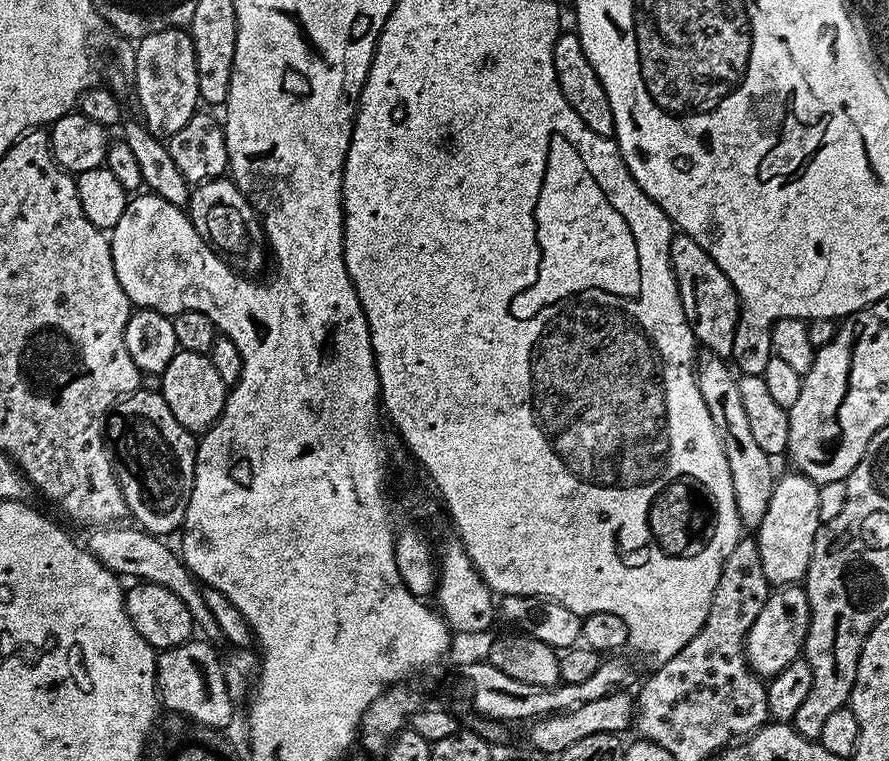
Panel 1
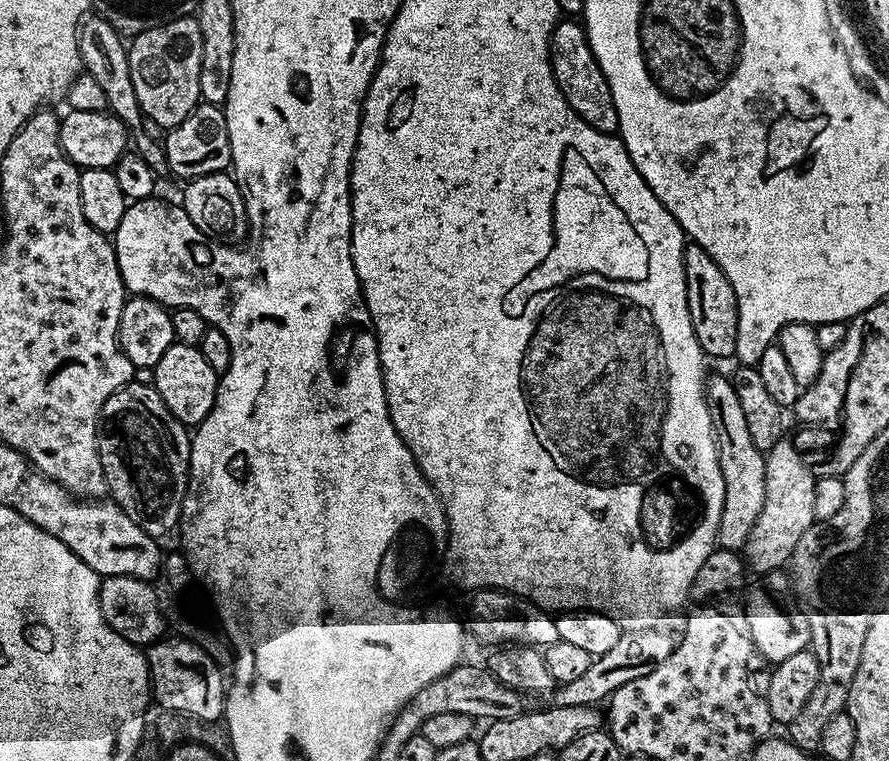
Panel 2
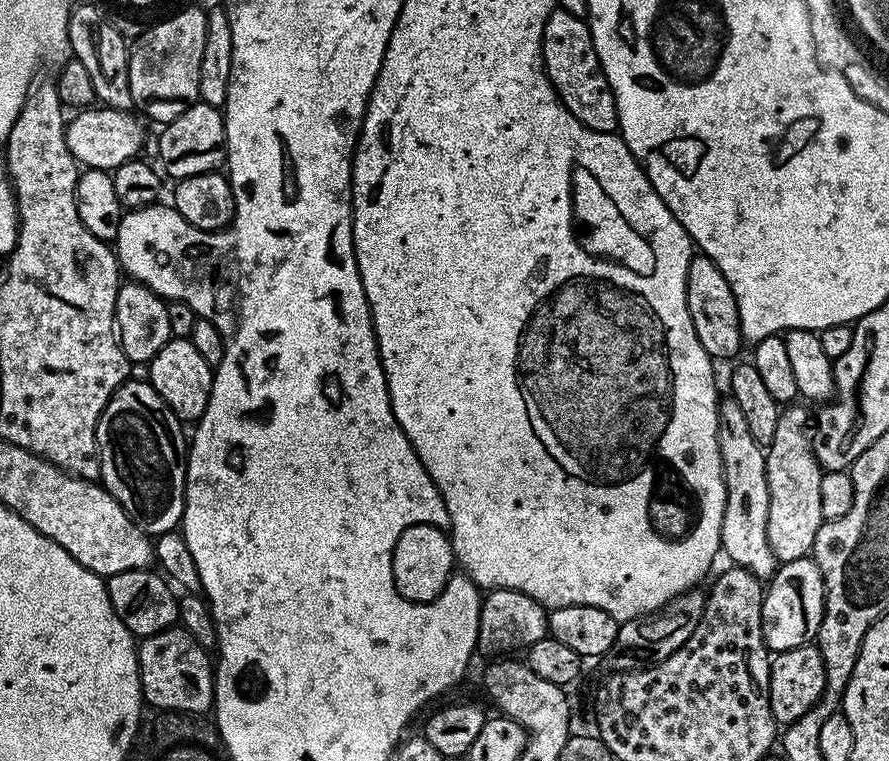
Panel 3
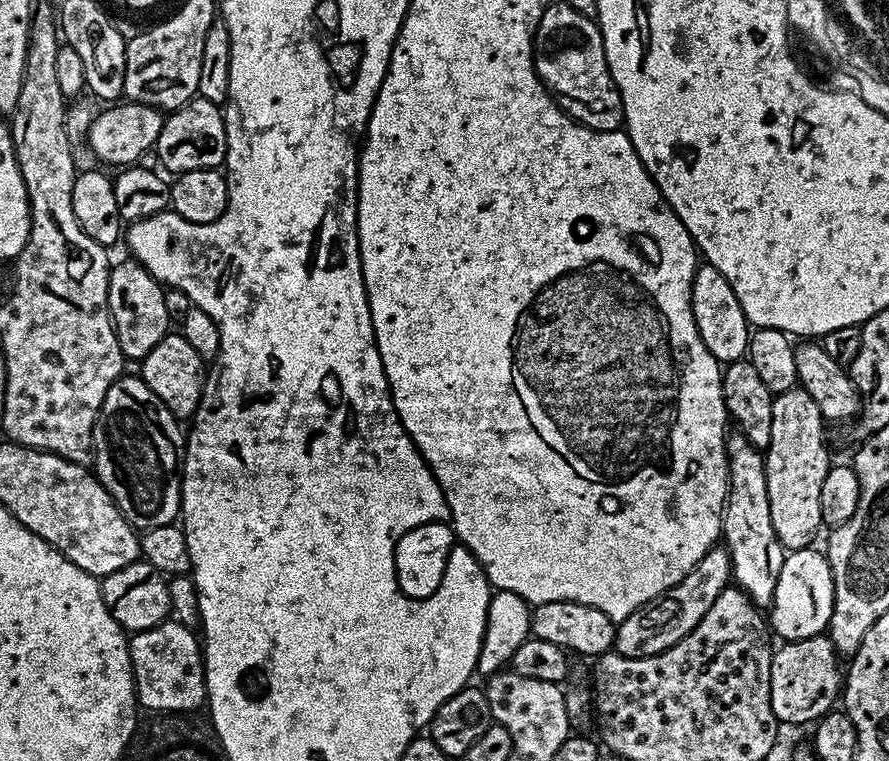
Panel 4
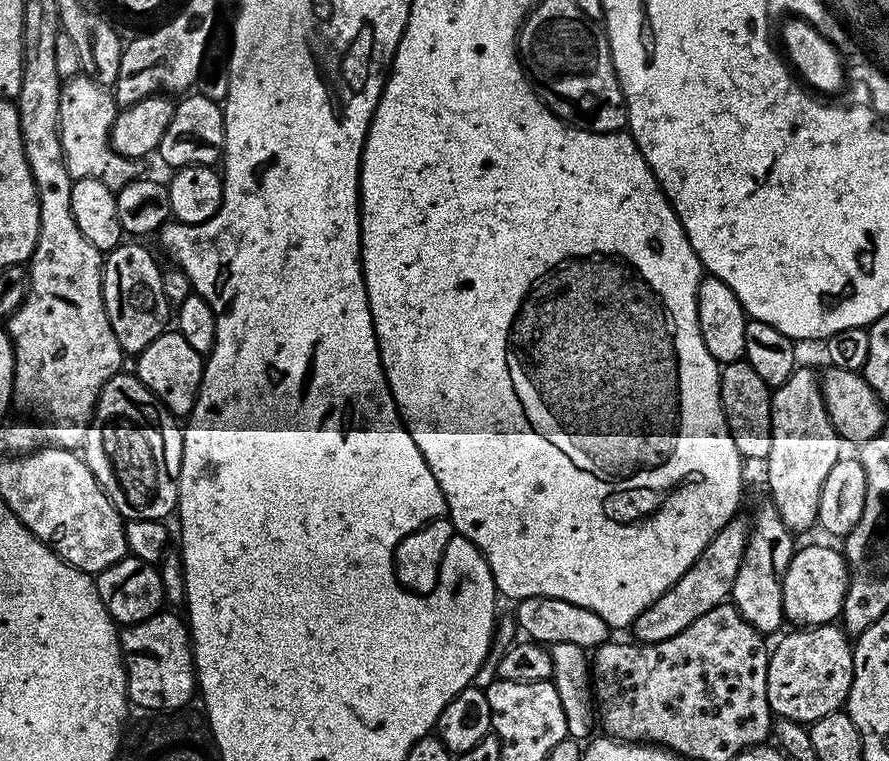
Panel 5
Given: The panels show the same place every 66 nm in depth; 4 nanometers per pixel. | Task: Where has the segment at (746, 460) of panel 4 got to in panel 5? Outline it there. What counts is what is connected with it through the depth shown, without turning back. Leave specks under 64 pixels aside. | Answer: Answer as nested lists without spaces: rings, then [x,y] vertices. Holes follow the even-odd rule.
[[[771,502],[758,505],[756,513],[750,516],[748,545],[745,548],[741,568],[733,582],[730,600],[742,614],[742,618],[762,634],[776,631],[779,633],[780,624],[785,623],[782,582],[792,561],[794,551],[792,540],[794,534],[788,529],[786,522],[782,522],[775,506]]]

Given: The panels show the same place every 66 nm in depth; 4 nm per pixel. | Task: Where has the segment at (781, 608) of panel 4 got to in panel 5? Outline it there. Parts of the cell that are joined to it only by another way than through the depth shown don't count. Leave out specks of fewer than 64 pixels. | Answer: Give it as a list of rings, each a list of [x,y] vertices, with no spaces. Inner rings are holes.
[[[808,544],[805,548],[797,547],[792,553],[792,561],[782,582],[782,606],[785,621],[792,626],[813,628],[819,624],[831,624],[843,613],[844,595],[848,589],[848,562],[843,551],[827,548],[824,544]]]

